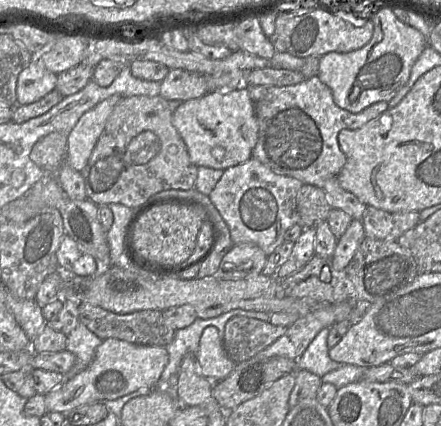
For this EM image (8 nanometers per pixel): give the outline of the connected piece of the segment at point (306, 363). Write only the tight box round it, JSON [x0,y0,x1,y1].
[297,328,343,377]

